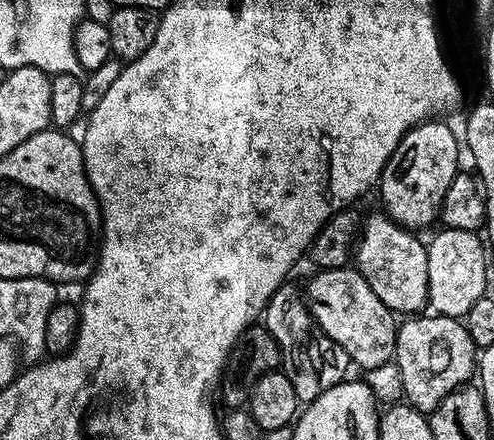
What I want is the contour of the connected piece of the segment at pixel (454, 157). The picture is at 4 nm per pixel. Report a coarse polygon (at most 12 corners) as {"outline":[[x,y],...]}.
{"outline":[[439,122],[406,131],[379,176],[400,227],[436,222],[460,174],[460,140]]}

